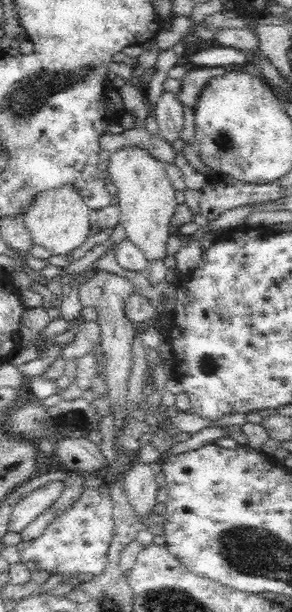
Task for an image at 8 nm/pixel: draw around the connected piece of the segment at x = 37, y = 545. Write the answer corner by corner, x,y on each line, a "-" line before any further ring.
107,483
100,488
85,488
80,498
65,511
57,511
58,517
46,528
42,536
30,542
20,542
17,544
17,550
20,553
20,559
25,567
31,572
41,572
46,570
49,575
69,574
72,575
65,583
79,582
77,574
93,574
94,577
103,574
108,566
108,552
113,540
113,500
110,496
110,489

